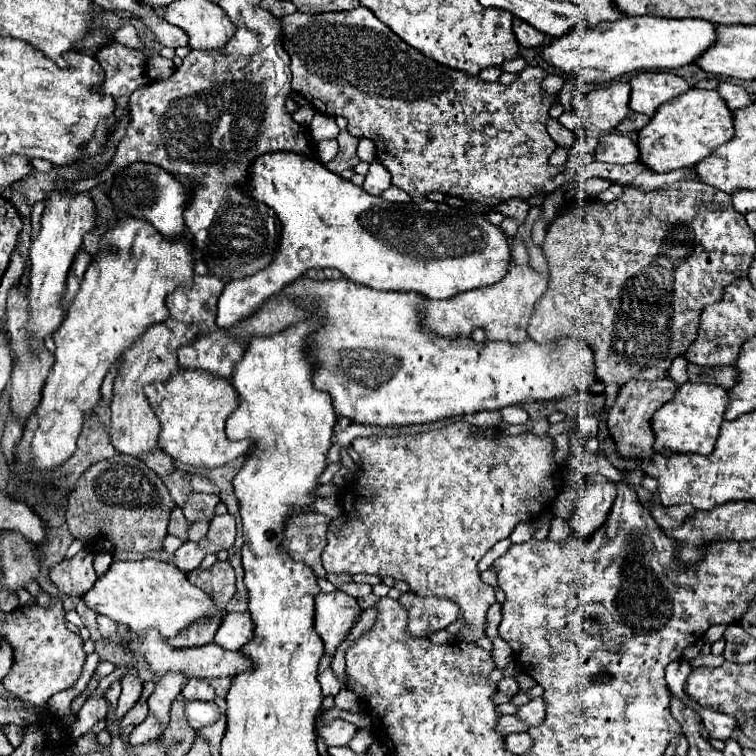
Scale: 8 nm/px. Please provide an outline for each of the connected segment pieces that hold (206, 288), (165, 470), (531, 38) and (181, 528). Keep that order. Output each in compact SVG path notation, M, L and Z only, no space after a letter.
M195 275L193 287L177 287L167 295L167 309L171 311L169 319L157 325L151 325L135 345L123 353L123 363L113 383L113 401L111 401L111 441L119 453L131 457L143 457L155 449L159 449L159 433L161 425L155 417L145 393L143 385L153 381L165 381L179 369L177 349L181 345L189 345L199 335L215 331L215 315L217 315L217 299L225 287L225 281L215 275Z
M157 451L149 457L143 457L143 461L161 477L171 475L175 471L175 461L171 457L167 457L167 453L163 453L163 451Z
M513 17L513 33L515 33L519 45L523 45L523 47L541 47L545 41L545 33L537 31L535 27L531 27L529 23L525 23L519 17Z
M175 507L175 509L171 511L171 521L169 521L167 528L168 534L176 535L183 541L187 541L189 525L191 525L191 523L185 519L183 511L181 511L179 507Z

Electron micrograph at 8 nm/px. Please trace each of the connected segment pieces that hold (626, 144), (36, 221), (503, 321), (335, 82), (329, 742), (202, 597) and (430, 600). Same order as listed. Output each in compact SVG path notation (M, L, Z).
M609 133L599 139L599 145L595 149L595 159L603 163L613 165L627 165L639 161L639 149L637 143L621 133Z
M39 201L36 202L31 211L31 225L32 225L32 232L31 232L31 238L30 240L33 241L35 237L37 236L37 233L39 232L40 229L40 219L42 212L45 208L45 201Z
M511 261L507 275L491 285L473 291L465 291L445 301L425 299L423 321L429 329L445 337L469 337L471 329L483 329L491 341L509 341L519 343L527 339L527 321L533 313L533 305L547 291L549 277L543 277L531 265L517 265Z
M357 7L353 11L343 11L343 13L323 13L323 15L305 15L305 13L293 13L281 19L283 23L283 47L291 57L291 87L293 91L301 93L303 99L307 101L315 101L317 103L309 103L311 107L315 107L315 111L331 115L331 117L345 117L349 121L349 133L355 137L367 137L375 143L377 147L377 159L387 167L387 171L391 173L391 183L403 191L407 191L411 197L415 195L427 195L431 191L441 191L445 195L455 195L465 199L465 203L471 209L489 209L493 205L499 205L503 201L509 201L513 197L519 199L529 199L529 197L537 197L543 193L553 193L557 189L561 189L563 185L571 183L577 175L577 169L573 165L559 165L553 167L549 163L551 153L557 149L555 141L549 137L545 123L549 119L549 107L551 101L557 101L557 97L543 97L541 95L541 81L547 77L547 71L541 67L525 67L519 75L517 81L511 85L503 85L503 83L485 83L479 77L471 77L467 73L459 73L455 69L443 67L437 61L431 61L427 57L423 57L417 49L409 47L405 41L401 41L387 25L383 25L373 11L369 11L367 7Z
M317 719L317 737L321 737L327 747L347 745L351 741L351 737L355 735L355 731L357 731L357 727L343 719L329 719L323 723L321 723L321 719Z
M155 559L113 563L109 571L99 577L81 599L95 613L107 615L117 623L127 625L133 633L157 629L163 639L179 635L183 629L187 629L187 625L193 625L195 621L227 613L225 609L219 609L203 589L191 585L183 571L179 571L175 565Z
M403 593L399 599L401 605L409 613L409 627L411 635L427 637L431 631L445 629L447 625L459 619L459 607L449 599L439 597L419 597L415 593Z

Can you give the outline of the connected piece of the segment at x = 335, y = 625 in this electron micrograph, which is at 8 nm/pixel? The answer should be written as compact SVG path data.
M343 591L319 593L315 599L315 631L325 643L325 655L333 657L339 645L347 639L361 609L357 599Z

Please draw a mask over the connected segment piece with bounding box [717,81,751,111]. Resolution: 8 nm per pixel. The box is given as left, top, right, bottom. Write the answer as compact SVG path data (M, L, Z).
M719 81L717 91L723 95L727 105L731 107L731 111L751 103L751 97L747 95L747 91L743 87L739 87L739 85L733 85L733 83L727 83L727 81Z

